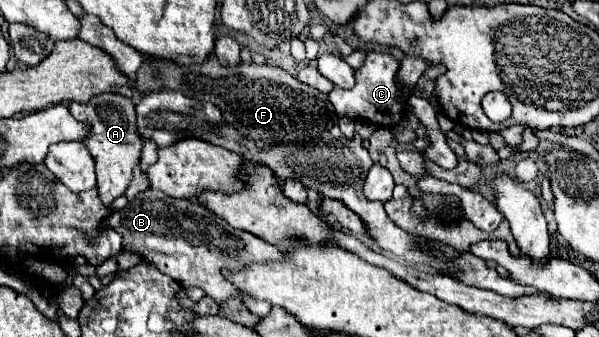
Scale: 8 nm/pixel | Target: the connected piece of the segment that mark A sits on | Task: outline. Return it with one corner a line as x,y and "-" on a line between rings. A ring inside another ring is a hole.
97,95
87,103
69,103
69,111
79,121
91,123
91,135
85,139
85,147
95,159
99,199
105,203
105,207
111,207
117,197
125,195
133,179
133,169
139,165
141,159
143,139
141,135
137,135
135,105
129,97
123,95

